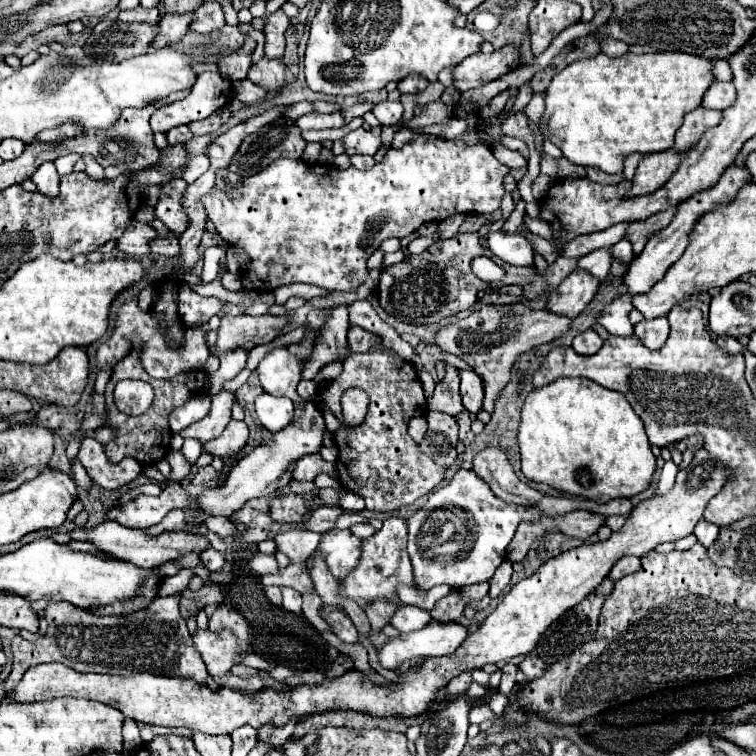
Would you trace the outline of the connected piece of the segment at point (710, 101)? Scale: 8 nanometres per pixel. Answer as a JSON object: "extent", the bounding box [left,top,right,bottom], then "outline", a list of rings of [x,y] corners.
{"extent":[702,81,736,109],"outline":[[[714,81],[710,85],[710,89],[704,95],[702,107],[708,109],[728,109],[730,105],[734,105],[736,101],[736,89],[732,83],[722,83],[722,81]]]}

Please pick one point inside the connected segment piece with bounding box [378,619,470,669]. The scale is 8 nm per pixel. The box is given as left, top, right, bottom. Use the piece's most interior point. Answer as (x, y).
(437, 638)

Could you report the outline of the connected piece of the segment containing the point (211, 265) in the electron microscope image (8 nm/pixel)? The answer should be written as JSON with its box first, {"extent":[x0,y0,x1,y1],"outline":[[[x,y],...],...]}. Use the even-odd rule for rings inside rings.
{"extent":[200,246,227,283],"outline":[[[212,246],[204,251],[204,265],[200,279],[205,283],[212,282],[219,272],[219,261],[227,253],[227,248]]]}

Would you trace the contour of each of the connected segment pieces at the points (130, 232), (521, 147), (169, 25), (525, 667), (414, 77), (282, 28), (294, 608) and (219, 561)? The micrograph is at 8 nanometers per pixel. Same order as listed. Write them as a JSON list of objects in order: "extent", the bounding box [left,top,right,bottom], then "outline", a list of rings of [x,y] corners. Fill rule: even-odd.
[{"extent":[118,221,156,255],"outline":[[[130,221],[124,235],[118,239],[118,251],[126,255],[148,255],[150,241],[156,237],[156,231],[142,221]]]},{"extent":[500,137,528,159],"outline":[[[502,137],[500,143],[504,143],[508,149],[518,151],[524,159],[528,159],[528,147],[526,147],[526,143],[524,143],[522,139],[516,139],[516,137]]]},{"extent":[152,11,192,47],"outline":[[[192,11],[184,13],[184,15],[178,15],[178,13],[164,15],[160,19],[160,23],[158,23],[160,33],[158,33],[158,37],[156,37],[152,47],[166,47],[166,45],[170,45],[174,41],[180,41],[188,31],[190,21],[192,21]]]},{"extent":[520,655,546,681],"outline":[[[526,655],[520,663],[520,671],[532,681],[532,679],[538,679],[544,671],[546,671],[546,663],[540,659],[540,657],[532,657],[532,655]]]},{"extent":[398,73,428,93],"outline":[[[410,73],[410,77],[404,77],[400,83],[398,83],[398,91],[400,93],[420,93],[428,87],[428,81],[426,77],[418,77],[418,73]]]},{"extent":[264,9,290,59],"outline":[[[278,9],[276,13],[272,15],[266,15],[266,29],[264,29],[264,35],[266,35],[266,47],[264,47],[264,57],[268,59],[282,59],[284,55],[284,33],[290,25],[290,19],[284,15],[282,9]]]},{"extent":[282,587,302,613],"outline":[[[282,587],[282,597],[284,597],[284,609],[288,609],[292,613],[302,611],[302,595],[296,589]]]},{"extent":[200,549,226,571],"outline":[[[204,549],[200,555],[200,561],[202,561],[202,565],[208,569],[208,571],[220,571],[222,567],[224,567],[224,563],[226,563],[226,559],[224,559],[224,555],[220,553],[220,551],[216,551],[216,549]]]}]

